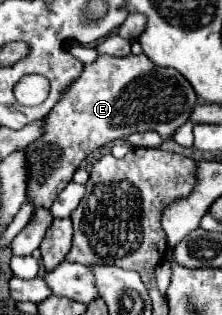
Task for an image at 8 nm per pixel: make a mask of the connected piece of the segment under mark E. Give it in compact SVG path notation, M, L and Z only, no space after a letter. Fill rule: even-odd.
M144 53L126 55L126 57L100 55L94 63L84 65L84 71L80 73L78 81L74 81L74 85L70 85L70 89L62 93L62 101L58 101L58 105L54 105L54 109L44 117L46 127L42 137L18 149L26 153L26 163L28 163L26 197L32 201L34 209L38 207L50 209L58 193L68 185L68 181L72 181L72 175L78 169L78 165L84 161L84 157L92 153L96 147L102 147L110 141L124 139L132 133L144 133L144 131L156 131L164 141L172 139L176 129L190 119L196 99L198 99L196 91L178 71L154 65Z

